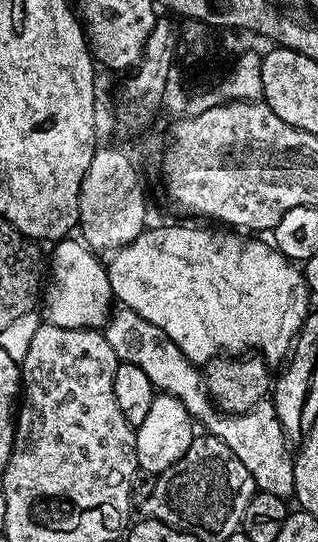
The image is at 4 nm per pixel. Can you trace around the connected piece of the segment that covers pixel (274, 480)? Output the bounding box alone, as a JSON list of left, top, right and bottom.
[102,309,294,500]

